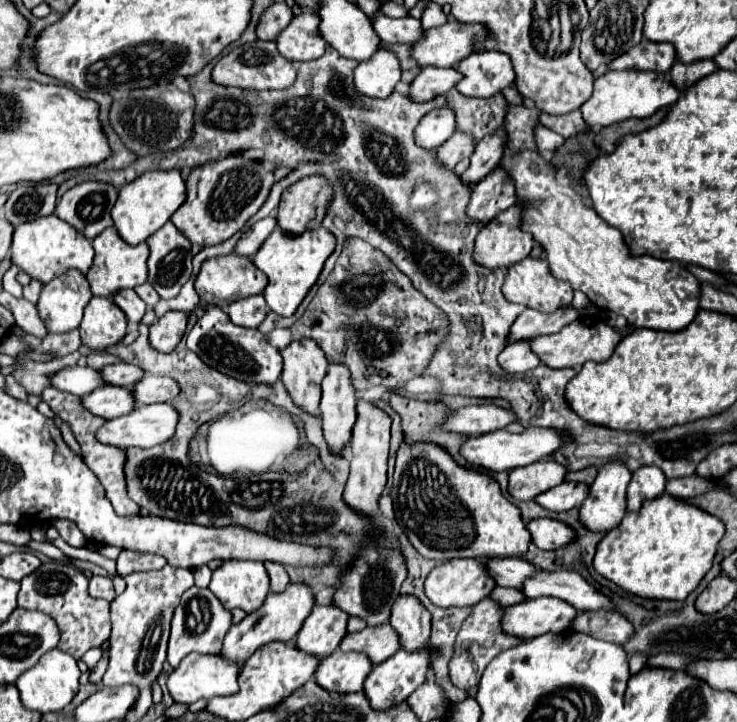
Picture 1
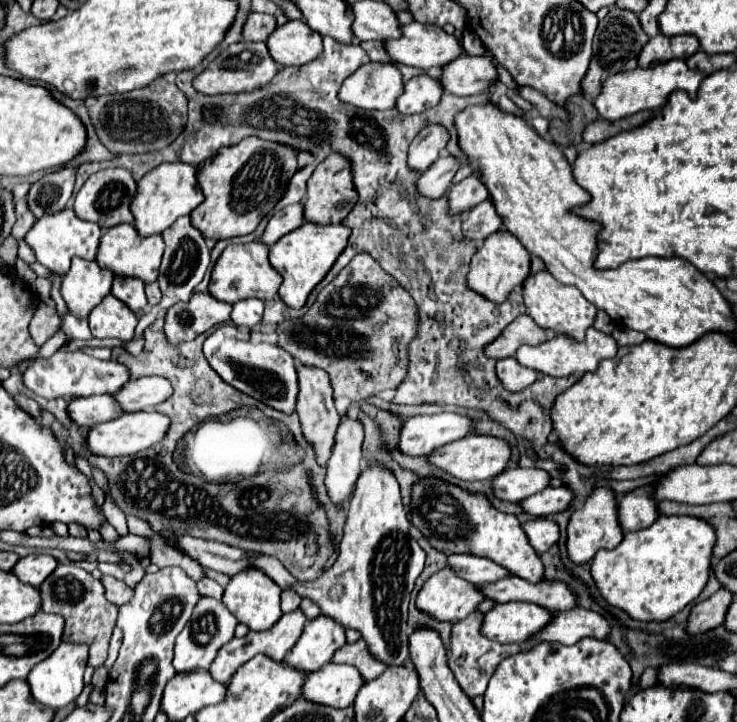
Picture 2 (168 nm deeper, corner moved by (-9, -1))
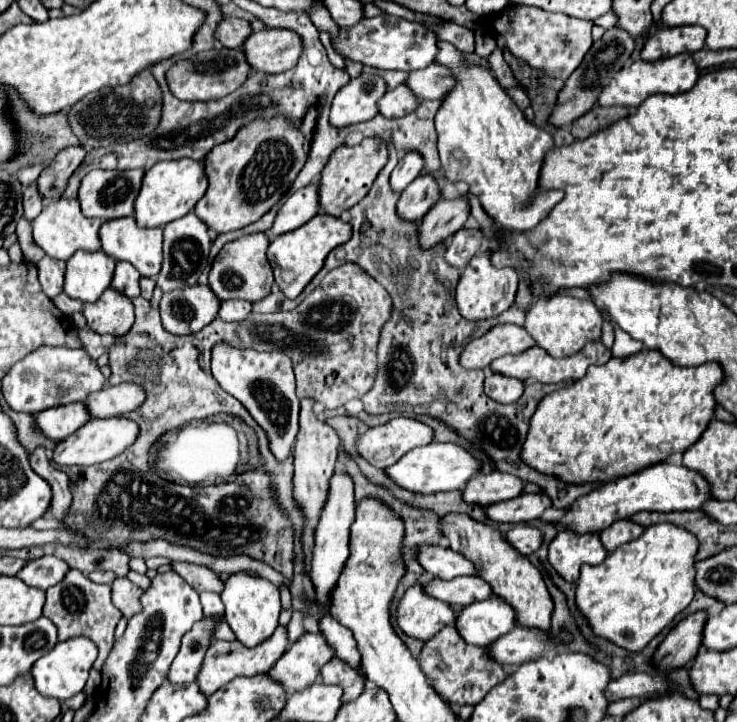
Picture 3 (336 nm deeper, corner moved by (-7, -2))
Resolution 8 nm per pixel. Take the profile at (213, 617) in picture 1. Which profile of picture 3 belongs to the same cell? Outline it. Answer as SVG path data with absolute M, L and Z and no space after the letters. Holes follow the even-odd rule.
M207 618L207 620L199 620L185 636L181 642L181 650L175 656L171 668L169 668L169 676L167 680L171 684L191 684L195 682L205 650L211 644L211 632L215 628L217 620L215 618Z

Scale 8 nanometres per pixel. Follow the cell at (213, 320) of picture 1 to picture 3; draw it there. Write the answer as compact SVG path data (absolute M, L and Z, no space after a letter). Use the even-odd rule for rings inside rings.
M221 342L213 348L211 370L221 388L229 392L233 398L237 398L253 416L253 420L265 430L269 438L269 450L273 452L275 460L285 462L291 454L295 436L299 432L299 402L295 396L295 376L287 354L231 348Z

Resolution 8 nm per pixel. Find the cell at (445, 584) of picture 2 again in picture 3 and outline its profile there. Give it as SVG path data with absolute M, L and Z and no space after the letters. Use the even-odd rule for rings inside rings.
M415 584L405 590L397 606L397 626L411 638L427 642L443 626L455 622L455 612L449 604L423 594L421 586Z

